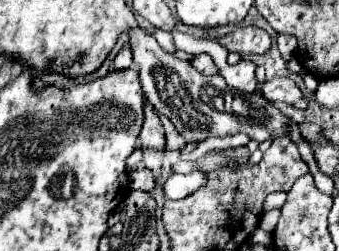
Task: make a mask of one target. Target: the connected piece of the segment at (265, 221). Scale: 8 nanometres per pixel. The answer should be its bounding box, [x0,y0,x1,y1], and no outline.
[259,209,280,232]

